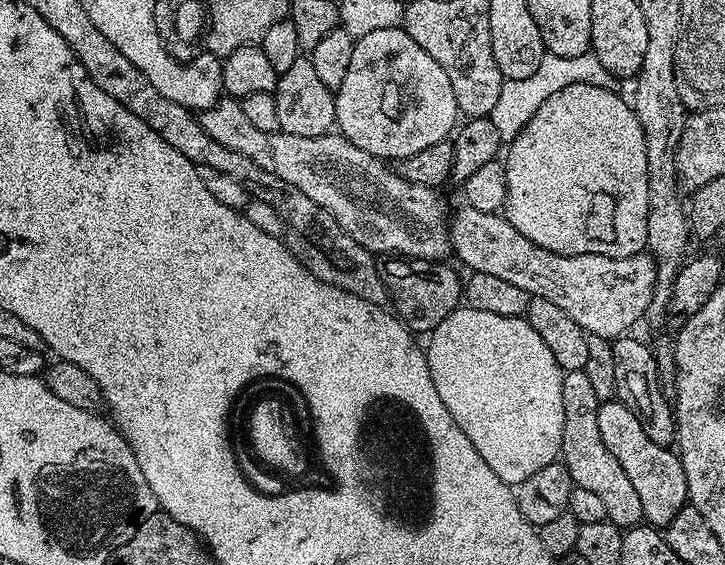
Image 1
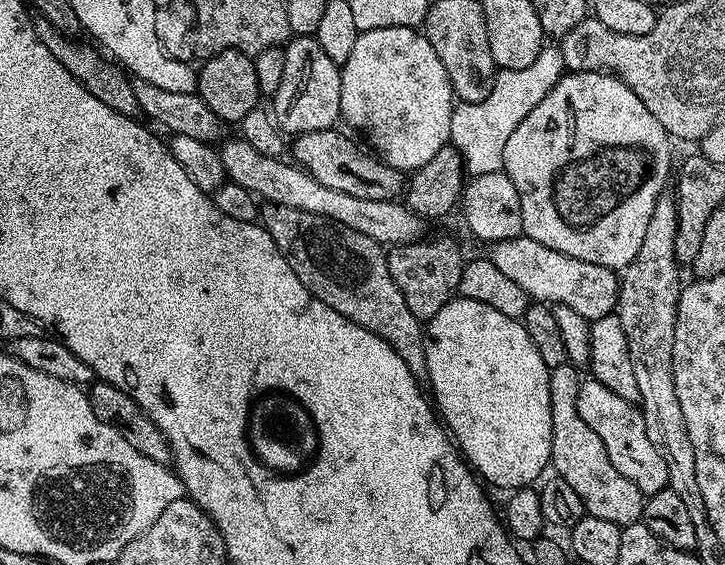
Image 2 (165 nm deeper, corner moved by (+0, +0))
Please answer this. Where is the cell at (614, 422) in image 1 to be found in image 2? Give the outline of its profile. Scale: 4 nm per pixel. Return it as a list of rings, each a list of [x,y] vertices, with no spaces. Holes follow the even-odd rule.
[[[584,378],[581,379],[578,390],[578,414],[582,414],[586,426],[590,426],[590,430],[594,430],[598,438],[602,438],[602,446],[606,446],[606,454],[610,454],[610,462],[614,462],[618,474],[630,478],[630,482],[638,486],[645,498],[668,487],[666,462],[650,443],[646,434],[646,422],[637,405],[626,402],[626,398],[618,398],[618,394],[614,394],[614,390],[609,390],[607,386],[602,386],[602,382]]]

